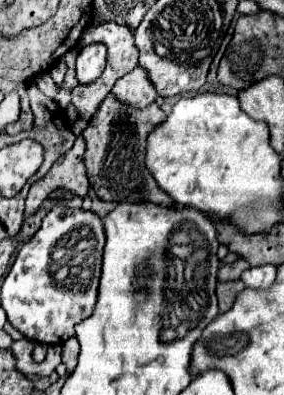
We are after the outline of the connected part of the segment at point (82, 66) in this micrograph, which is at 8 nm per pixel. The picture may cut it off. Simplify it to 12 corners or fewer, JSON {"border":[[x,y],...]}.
{"border":[[93,43],[77,57],[79,83],[95,81],[105,69],[105,45]]}

